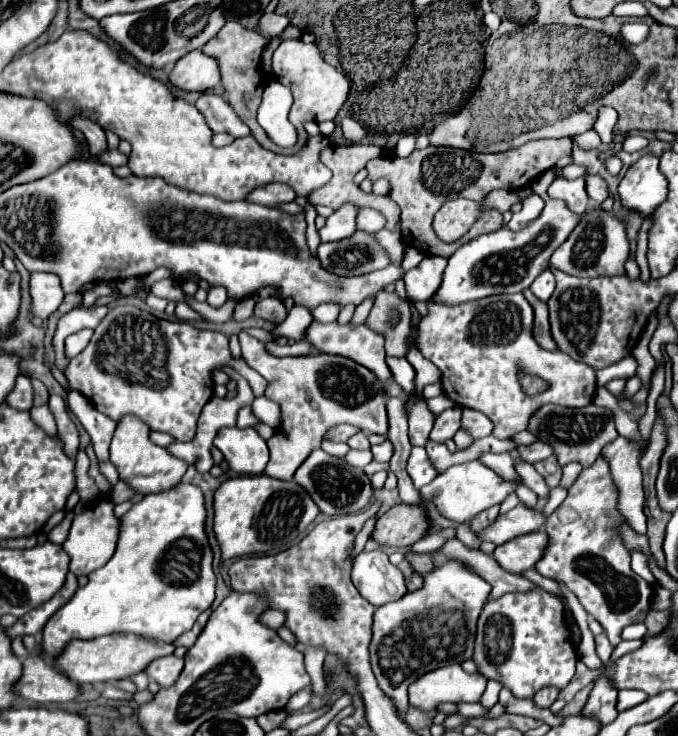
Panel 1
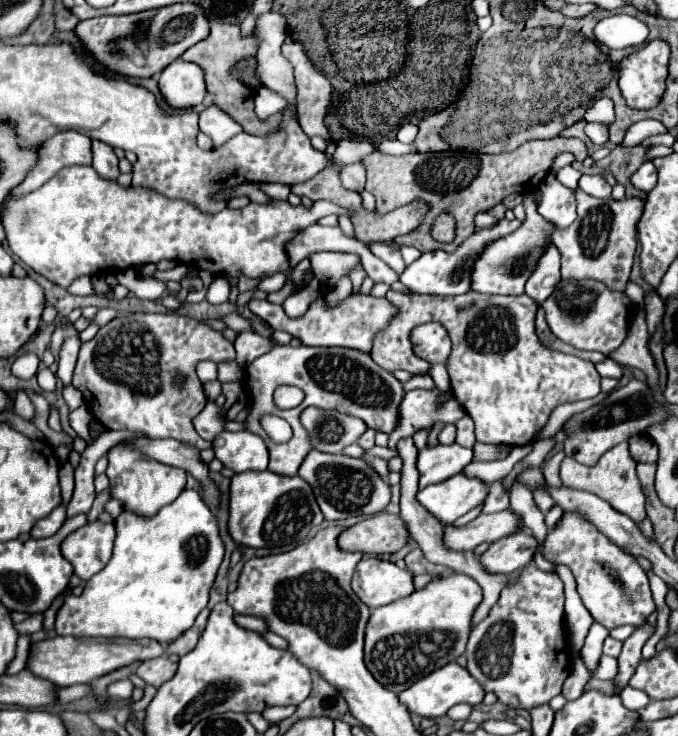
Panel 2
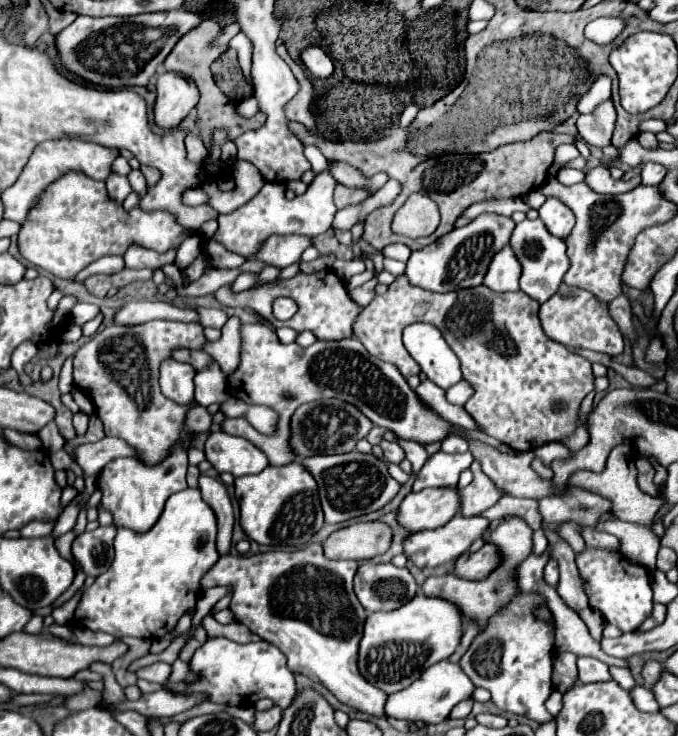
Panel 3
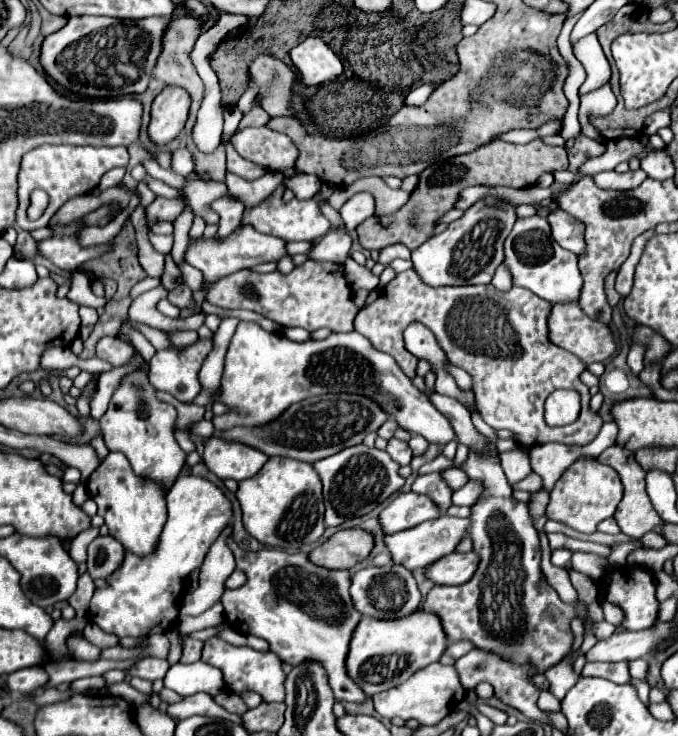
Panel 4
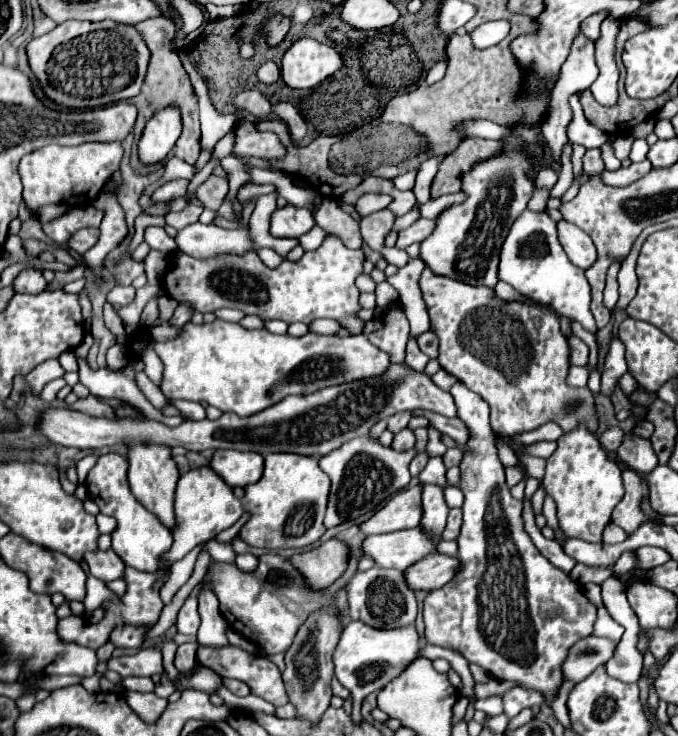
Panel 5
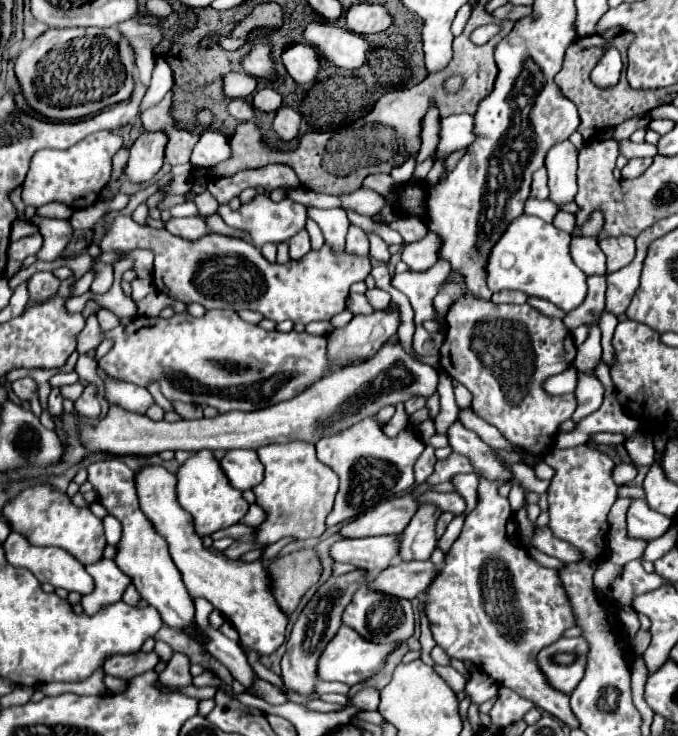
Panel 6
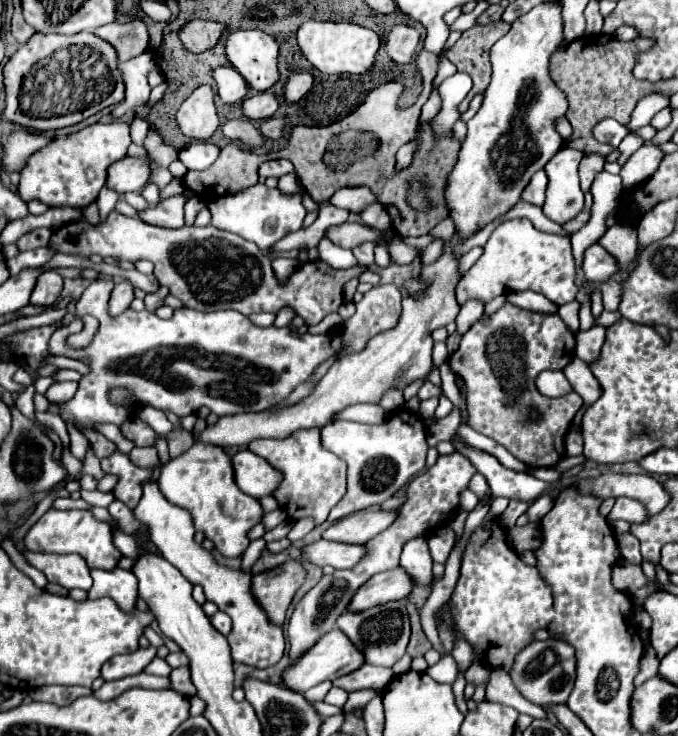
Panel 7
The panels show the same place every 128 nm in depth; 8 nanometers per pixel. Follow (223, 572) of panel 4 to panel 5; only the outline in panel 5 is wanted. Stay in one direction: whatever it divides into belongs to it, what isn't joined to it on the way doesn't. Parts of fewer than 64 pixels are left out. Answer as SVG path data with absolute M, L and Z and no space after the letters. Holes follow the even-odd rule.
M202 590L198 596L198 602L200 602L198 614L202 618L202 624L198 630L198 644L212 646L212 648L228 646L226 622L224 622L224 616L220 616L216 596L210 590Z

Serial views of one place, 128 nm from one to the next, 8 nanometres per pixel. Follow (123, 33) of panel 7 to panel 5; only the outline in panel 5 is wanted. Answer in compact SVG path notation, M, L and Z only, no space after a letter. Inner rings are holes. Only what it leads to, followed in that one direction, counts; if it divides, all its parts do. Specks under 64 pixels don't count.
M158 16L158 18L150 18L150 20L144 20L144 22L136 24L136 28L144 36L144 42L148 44L148 50L150 50L150 64L148 64L144 84L150 88L150 100L152 100L154 110L158 112L158 110L164 110L166 106L172 106L172 108L178 108L180 114L182 114L182 134L176 142L174 156L182 158L188 164L196 164L198 156L194 156L194 130L200 128L198 98L194 94L194 88L190 84L190 78L188 78L178 54L172 50L172 38L174 38L176 26L174 26L172 20L168 20L164 16Z

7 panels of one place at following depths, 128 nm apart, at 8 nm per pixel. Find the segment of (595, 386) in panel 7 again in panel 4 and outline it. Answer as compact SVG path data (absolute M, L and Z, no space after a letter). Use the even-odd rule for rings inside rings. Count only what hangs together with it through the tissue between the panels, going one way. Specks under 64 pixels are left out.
M584 456L578 458L574 464L570 464L558 478L554 490L550 492L550 504L546 508L546 516L548 520L562 522L576 532L594 534L596 526L614 514L618 502L622 500L622 494L624 486L620 484L618 472L606 464L600 464L592 456Z

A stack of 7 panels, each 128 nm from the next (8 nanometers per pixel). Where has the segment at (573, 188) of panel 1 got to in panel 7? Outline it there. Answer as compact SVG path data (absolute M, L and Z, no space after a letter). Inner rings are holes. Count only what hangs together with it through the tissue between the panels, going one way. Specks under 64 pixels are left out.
M592 244L584 252L586 280L596 282L596 284L604 284L604 280L610 280L612 274L616 274L618 270L620 270L618 260L608 250L604 250L600 244Z

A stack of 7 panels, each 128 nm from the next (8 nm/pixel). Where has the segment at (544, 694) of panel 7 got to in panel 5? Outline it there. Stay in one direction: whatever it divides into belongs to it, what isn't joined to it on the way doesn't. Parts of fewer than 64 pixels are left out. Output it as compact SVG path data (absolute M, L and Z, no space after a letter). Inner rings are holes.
M586 636L584 640L578 640L568 650L568 656L564 664L560 666L564 680L578 684L580 680L588 678L590 672L594 672L600 664L612 658L614 648L616 648L616 642L606 640L606 638Z

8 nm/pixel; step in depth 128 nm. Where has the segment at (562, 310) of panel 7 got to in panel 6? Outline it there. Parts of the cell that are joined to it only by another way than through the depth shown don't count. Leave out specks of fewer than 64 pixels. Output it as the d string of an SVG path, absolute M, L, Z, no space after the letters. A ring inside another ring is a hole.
M588 276L586 300L564 316L564 324L570 332L582 324L598 322L598 316L604 310L604 292L606 292L606 278L604 276Z

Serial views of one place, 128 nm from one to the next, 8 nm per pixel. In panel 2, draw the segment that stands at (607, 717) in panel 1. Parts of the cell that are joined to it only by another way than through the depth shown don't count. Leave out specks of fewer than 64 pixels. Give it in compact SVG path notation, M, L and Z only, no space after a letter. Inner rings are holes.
M646 622L642 626L638 626L636 632L632 632L632 636L628 640L624 640L622 654L618 656L618 676L614 678L620 688L628 686L628 680L632 678L632 674L636 670L636 664L640 664L640 660L642 660L640 650L654 632L656 632L656 624Z

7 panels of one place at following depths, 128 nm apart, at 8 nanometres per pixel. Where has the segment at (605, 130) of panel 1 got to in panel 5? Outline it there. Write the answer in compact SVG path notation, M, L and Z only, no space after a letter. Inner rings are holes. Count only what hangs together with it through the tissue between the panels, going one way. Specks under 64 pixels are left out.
M600 10L600 12L592 14L592 16L588 16L586 20L582 20L580 30L584 32L584 36L588 36L590 40L596 40L598 34L600 34L600 24L602 24L602 20L604 20L606 16L608 16L608 10Z

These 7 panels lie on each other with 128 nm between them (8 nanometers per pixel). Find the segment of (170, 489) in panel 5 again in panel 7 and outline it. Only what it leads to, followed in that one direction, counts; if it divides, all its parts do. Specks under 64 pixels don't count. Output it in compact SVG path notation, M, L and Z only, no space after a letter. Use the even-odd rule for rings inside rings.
M150 482L144 486L144 494L138 502L138 506L132 510L134 518L140 520L150 528L152 542L160 548L162 556L192 582L200 584L204 588L204 594L208 600L212 600L222 612L226 612L232 618L232 630L228 634L228 644L232 648L232 658L238 664L254 666L254 668L268 668L272 662L282 658L284 654L284 636L282 626L270 624L266 614L260 610L256 600L250 594L250 578L252 574L246 574L242 570L232 570L226 566L218 566L210 552L202 550L200 544L194 542L194 526L192 518L186 510L170 504L164 494L160 494L158 484Z

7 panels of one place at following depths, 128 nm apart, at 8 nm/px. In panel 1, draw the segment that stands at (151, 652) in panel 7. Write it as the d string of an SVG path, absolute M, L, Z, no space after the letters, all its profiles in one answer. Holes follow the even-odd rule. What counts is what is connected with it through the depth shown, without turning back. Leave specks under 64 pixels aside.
M164 656L164 658L152 660L152 664L148 664L148 668L144 672L146 672L148 678L158 682L160 688L166 688L166 686L172 686L176 682L176 678L180 676L182 668L184 668L184 660L182 658Z

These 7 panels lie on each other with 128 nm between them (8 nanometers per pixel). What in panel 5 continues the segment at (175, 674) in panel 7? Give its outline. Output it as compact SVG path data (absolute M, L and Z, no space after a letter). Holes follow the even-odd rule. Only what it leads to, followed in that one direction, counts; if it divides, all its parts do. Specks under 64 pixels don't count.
M182 644L182 646L178 646L174 666L180 672L186 672L186 670L194 668L194 664L196 664L196 648L198 648L198 644Z

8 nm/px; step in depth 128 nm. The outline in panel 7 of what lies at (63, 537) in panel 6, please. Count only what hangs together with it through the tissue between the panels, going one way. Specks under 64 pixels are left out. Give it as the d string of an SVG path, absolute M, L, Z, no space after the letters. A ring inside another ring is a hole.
M48 510L26 534L24 538L26 548L32 552L64 552L64 554L80 554L90 568L112 570L118 566L122 552L114 546L112 530L106 522L100 522L88 510Z

